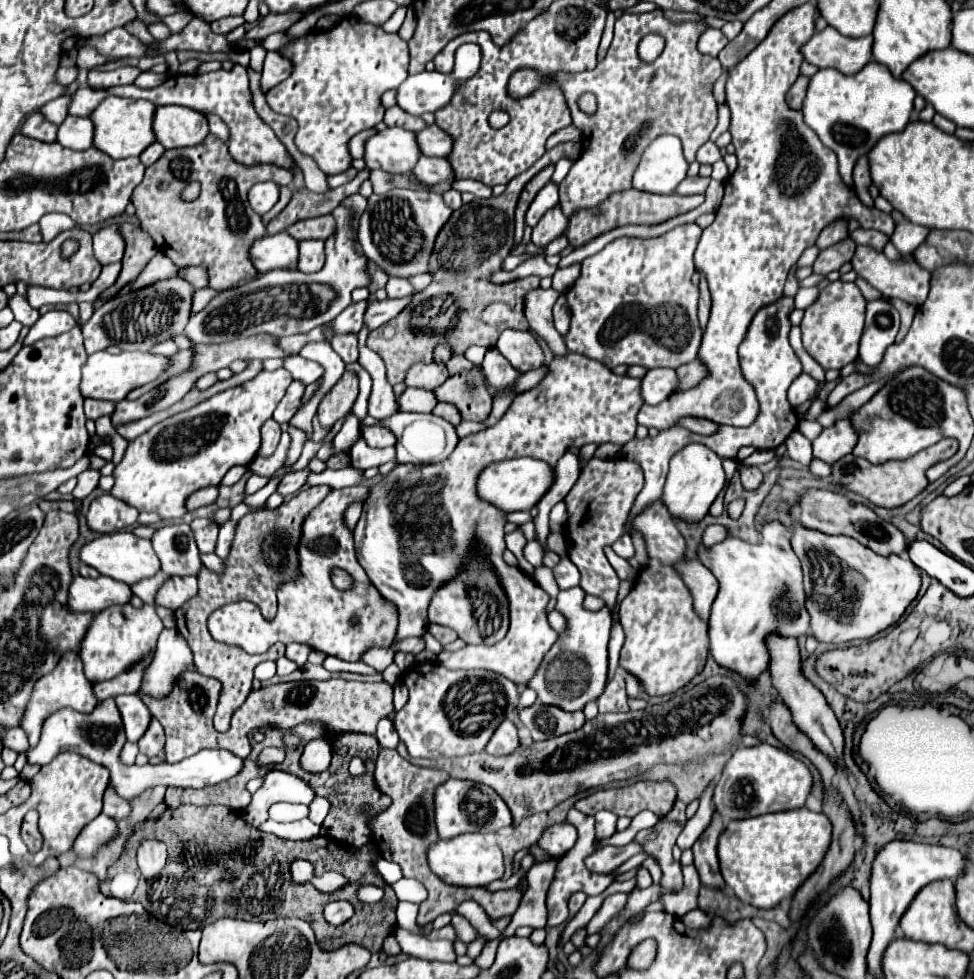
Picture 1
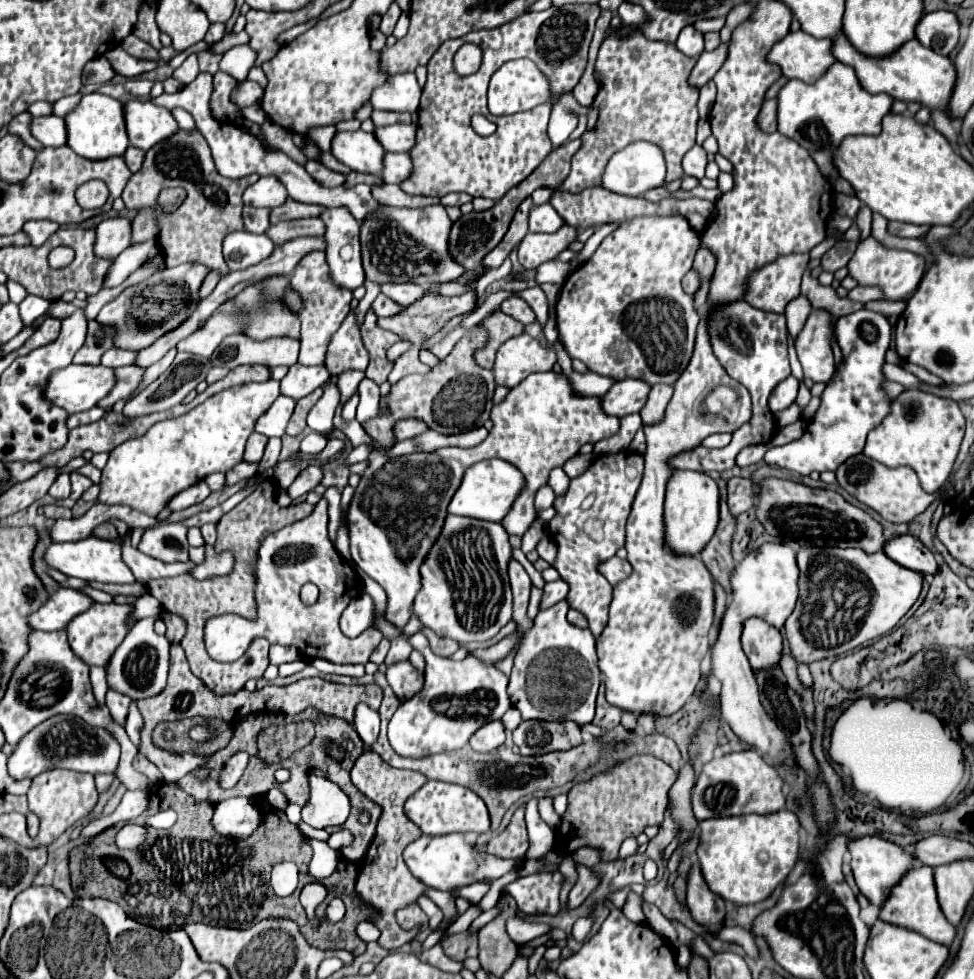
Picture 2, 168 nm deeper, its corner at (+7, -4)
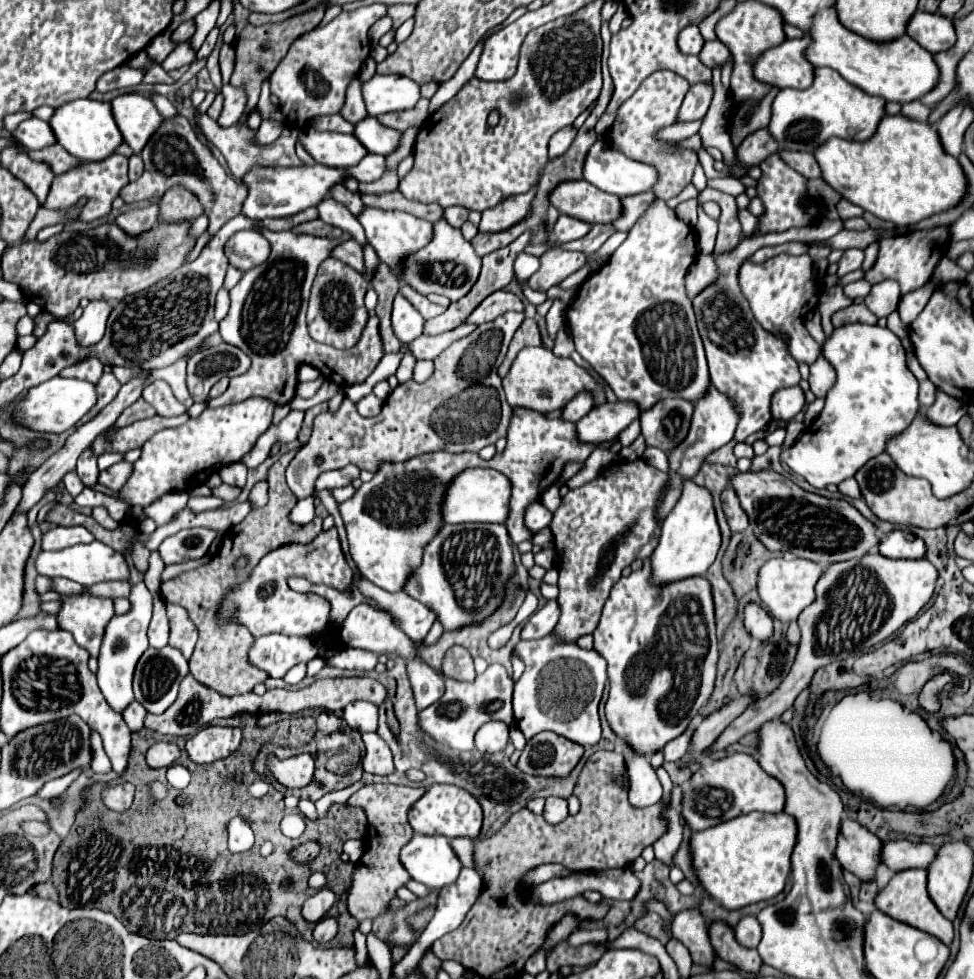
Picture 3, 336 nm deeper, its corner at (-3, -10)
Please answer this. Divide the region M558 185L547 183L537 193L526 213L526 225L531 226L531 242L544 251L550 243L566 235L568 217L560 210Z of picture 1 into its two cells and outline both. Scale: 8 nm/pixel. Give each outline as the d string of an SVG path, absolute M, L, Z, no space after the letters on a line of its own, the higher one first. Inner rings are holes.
M547 183L537 193L529 209L526 213L526 225L537 227L537 224L543 219L543 216L556 208L559 203L558 185L554 183Z
M560 205L549 211L548 214L543 216L537 227L532 228L531 242L540 248L540 251L544 251L550 243L560 236L566 235L566 230L569 227L568 217L563 215L560 210Z

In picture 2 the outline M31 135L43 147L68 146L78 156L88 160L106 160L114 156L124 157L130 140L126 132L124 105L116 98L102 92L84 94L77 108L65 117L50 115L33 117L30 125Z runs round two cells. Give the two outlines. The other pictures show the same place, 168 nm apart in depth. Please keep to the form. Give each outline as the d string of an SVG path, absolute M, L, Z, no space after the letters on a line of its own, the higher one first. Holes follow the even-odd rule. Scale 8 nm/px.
M102 92L84 94L77 108L65 116L67 146L78 156L88 160L106 160L114 156L124 157L130 140L126 132L124 105L116 98Z
M50 115L33 117L30 125L31 135L43 147L67 146L65 117Z

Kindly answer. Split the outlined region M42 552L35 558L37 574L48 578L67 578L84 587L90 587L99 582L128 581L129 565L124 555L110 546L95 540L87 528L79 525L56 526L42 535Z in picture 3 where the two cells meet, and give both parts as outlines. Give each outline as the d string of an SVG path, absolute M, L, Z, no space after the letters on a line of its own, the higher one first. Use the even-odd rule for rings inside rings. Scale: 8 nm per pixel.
M56 526L43 533L41 547L43 551L58 551L70 548L75 544L89 544L93 540L95 540L95 536L82 526Z
M93 540L89 544L75 544L70 548L58 551L42 551L35 558L37 574L48 578L67 578L84 587L90 587L99 582L128 581L129 565L124 555L99 540Z

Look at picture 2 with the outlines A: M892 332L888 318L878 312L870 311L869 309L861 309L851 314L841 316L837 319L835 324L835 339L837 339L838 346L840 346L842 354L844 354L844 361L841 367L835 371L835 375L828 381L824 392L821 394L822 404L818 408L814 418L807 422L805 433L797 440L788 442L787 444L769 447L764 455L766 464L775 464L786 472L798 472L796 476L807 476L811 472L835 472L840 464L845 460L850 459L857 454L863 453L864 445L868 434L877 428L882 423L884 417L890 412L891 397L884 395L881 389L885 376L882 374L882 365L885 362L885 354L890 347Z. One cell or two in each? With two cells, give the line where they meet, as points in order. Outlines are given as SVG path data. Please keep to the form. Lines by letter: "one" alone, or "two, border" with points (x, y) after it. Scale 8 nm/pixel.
A: one

